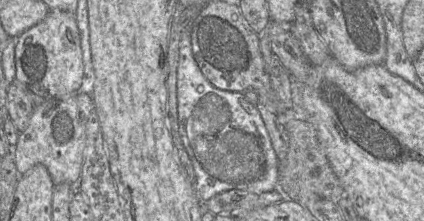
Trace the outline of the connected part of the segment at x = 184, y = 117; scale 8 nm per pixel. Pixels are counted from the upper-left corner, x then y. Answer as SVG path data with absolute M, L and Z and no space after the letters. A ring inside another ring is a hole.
M190 27L186 28L183 31L181 36L181 41L179 43L179 59L178 59L178 66L177 66L177 72L176 72L176 94L177 94L177 115L178 115L179 135L180 135L183 147L192 162L194 173L195 173L195 191L197 193L197 196L202 202L206 202L213 196L225 191L232 190L232 189L244 190L251 193L263 193L263 192L269 192L276 189L278 184L279 159L272 146L271 139L269 137L265 124L261 118L260 112L258 111L255 105L247 101L243 93L220 90L214 87L204 77L192 53ZM198 86L203 86L204 91L201 93L198 92L197 91Z

